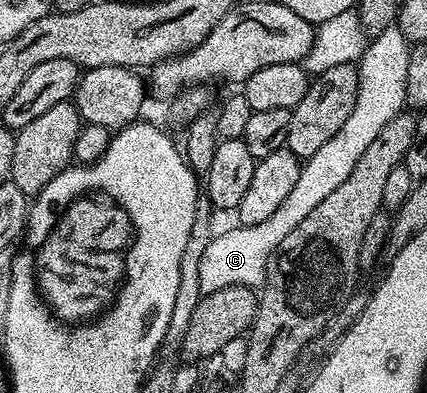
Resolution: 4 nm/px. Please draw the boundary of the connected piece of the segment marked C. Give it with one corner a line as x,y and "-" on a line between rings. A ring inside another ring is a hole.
398,29
382,31
368,42
366,51
357,63
359,88
357,89
357,105
353,105
353,113
349,113
345,125
341,125
341,129
337,129
337,133
333,133
333,137
329,137
329,141
325,141
325,145
321,145
321,149
317,149
317,153
313,153
313,157
302,160
297,185
293,185
293,190
286,195
285,201
281,201
280,207
266,221
261,221
258,225
245,225
244,227
235,225
232,226
232,231
227,231
224,235
216,234
212,238
211,244
201,256
199,276
204,295
233,285
259,289
266,284
267,272
274,260
275,252
279,250
281,241
285,241
285,237
289,237
289,233
293,233
293,229
297,229
297,225
301,225
301,221
305,221
305,217
309,217
309,213
313,209
317,209
317,205
321,205
321,201
325,201
325,197
329,197
329,193
333,193
333,189
337,189
348,179
349,173
353,173
353,168
357,165
361,153
365,153
367,146
377,138
377,133
381,133
381,128
387,122
393,121
393,117
397,117
404,110
407,101
405,97
405,85
407,84
405,69
409,69
408,50
409,41

